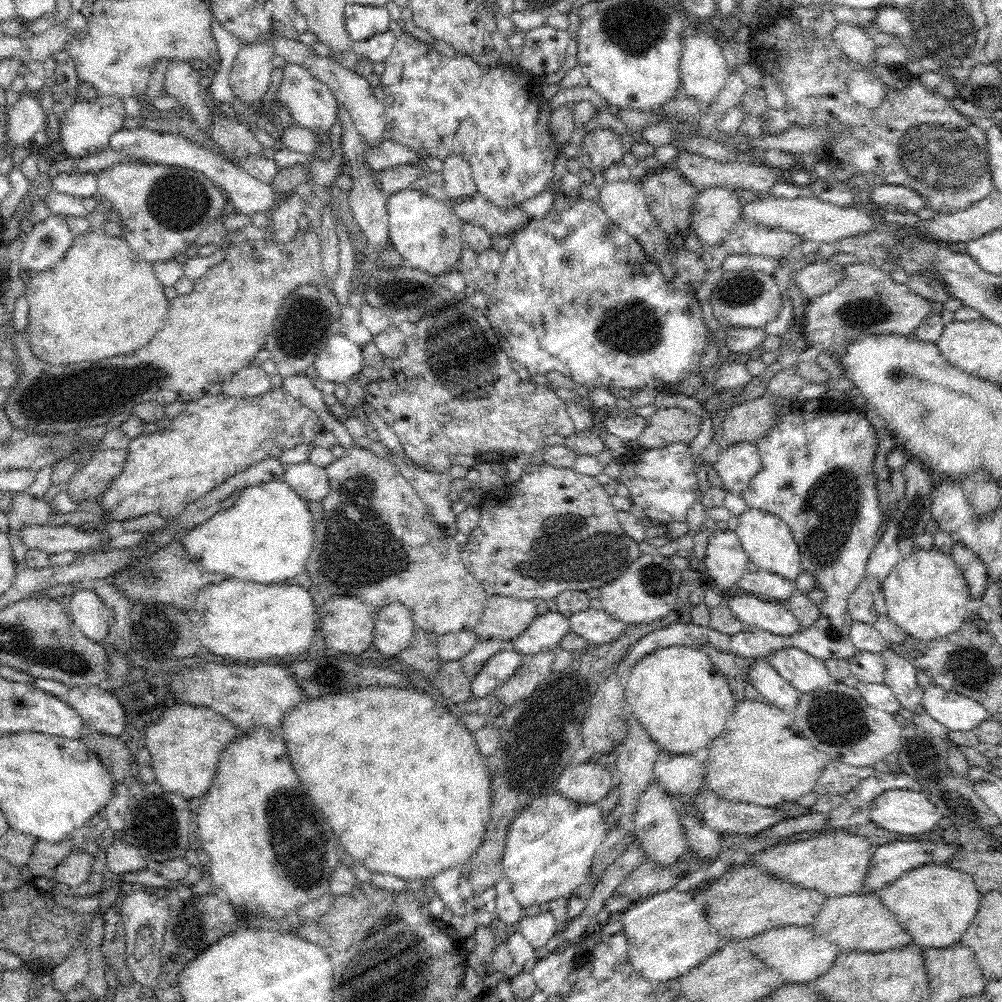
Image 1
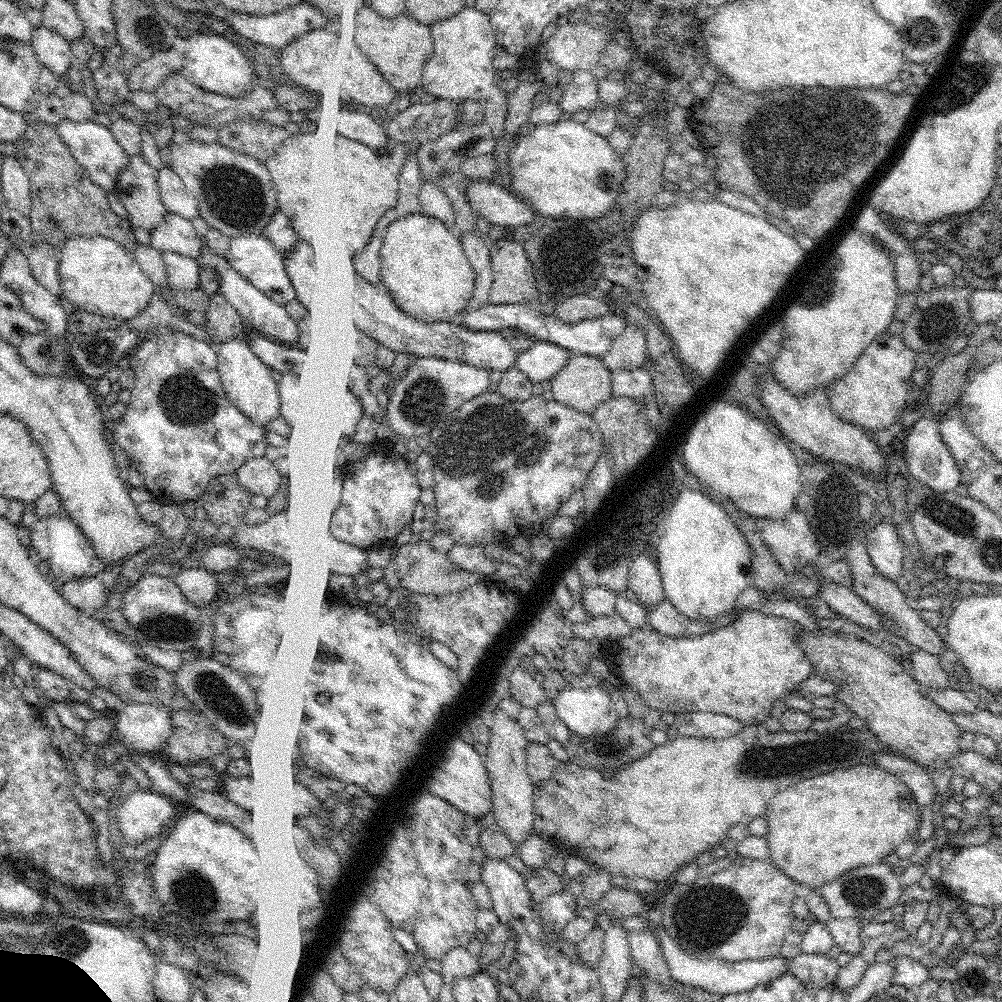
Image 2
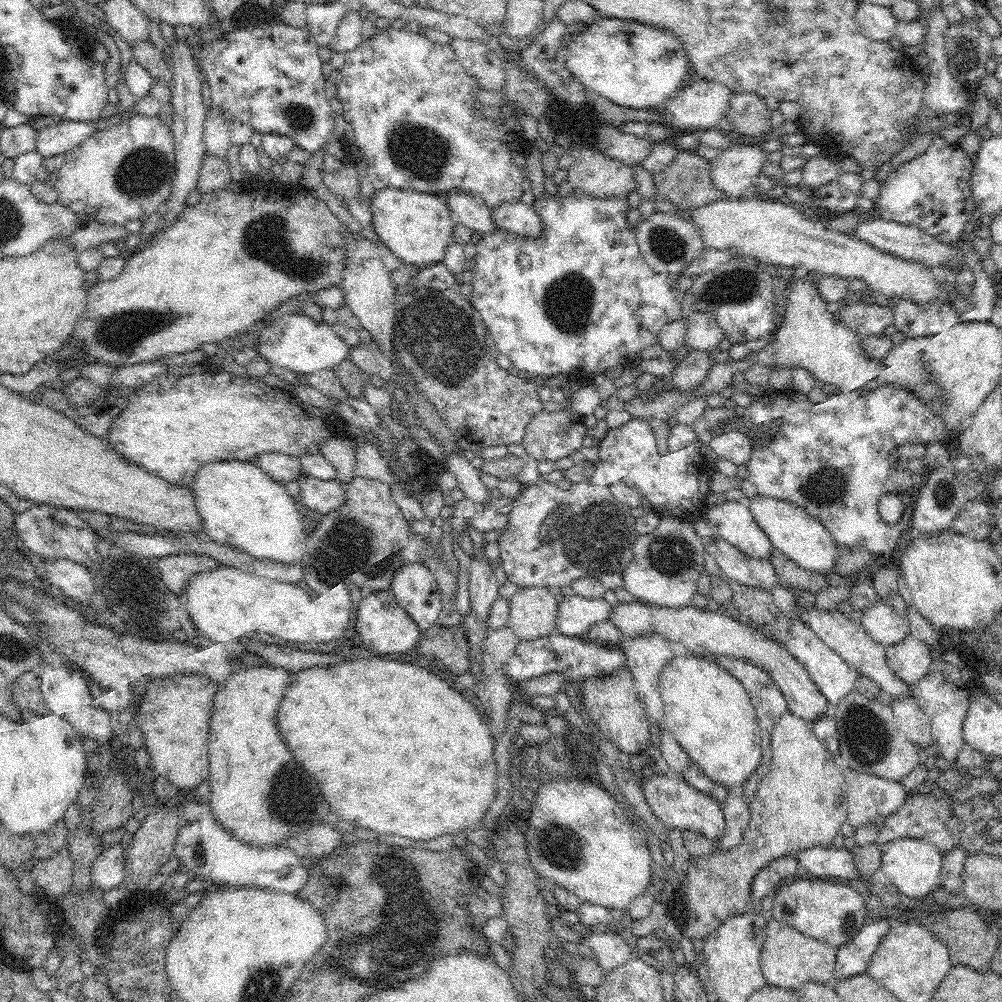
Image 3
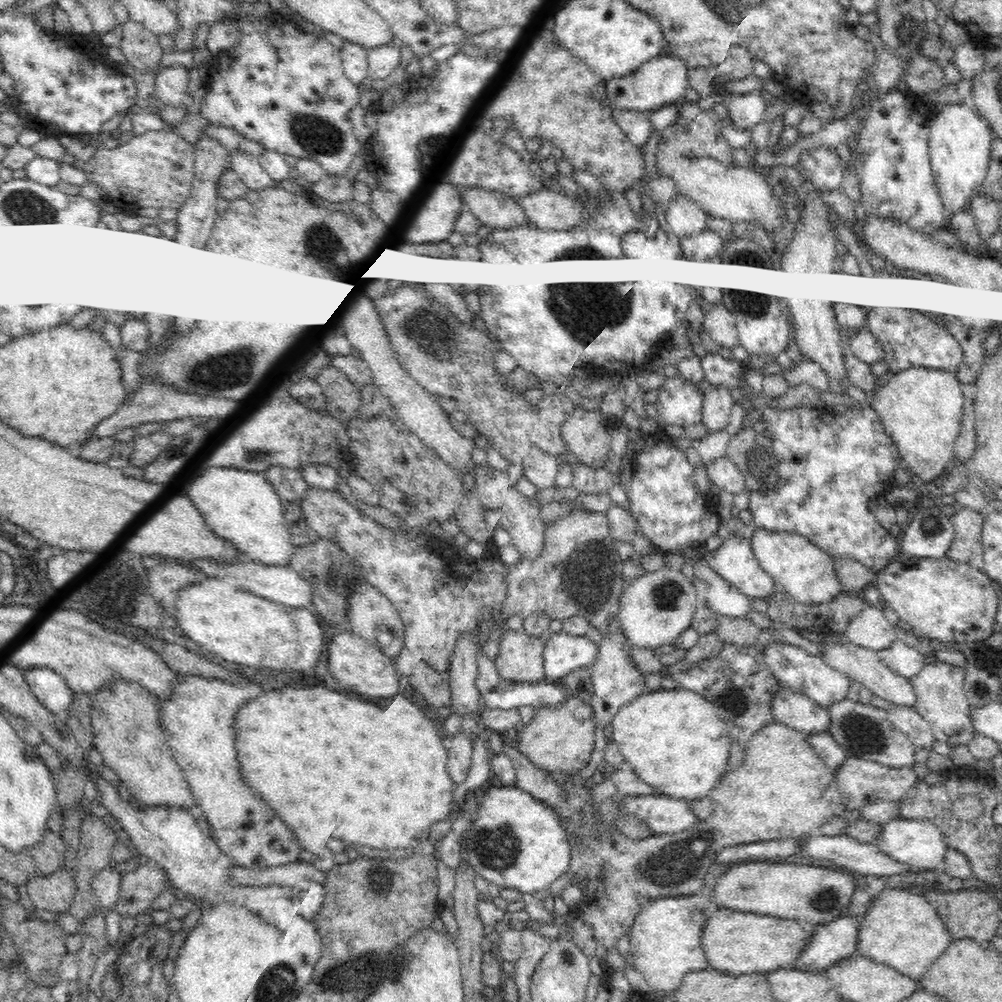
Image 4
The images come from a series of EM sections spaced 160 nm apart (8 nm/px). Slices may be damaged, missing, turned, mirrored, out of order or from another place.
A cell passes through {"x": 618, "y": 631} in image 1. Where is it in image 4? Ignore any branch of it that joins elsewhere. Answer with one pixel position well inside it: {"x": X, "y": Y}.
{"x": 797, "y": 711}

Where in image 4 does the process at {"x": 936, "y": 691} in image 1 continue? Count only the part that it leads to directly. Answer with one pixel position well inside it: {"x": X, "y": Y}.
{"x": 1000, "y": 721}

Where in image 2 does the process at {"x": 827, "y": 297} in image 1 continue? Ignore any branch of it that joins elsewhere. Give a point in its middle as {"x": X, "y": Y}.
{"x": 59, "y": 541}

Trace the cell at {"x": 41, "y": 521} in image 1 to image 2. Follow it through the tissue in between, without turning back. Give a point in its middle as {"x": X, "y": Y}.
{"x": 927, "y": 671}

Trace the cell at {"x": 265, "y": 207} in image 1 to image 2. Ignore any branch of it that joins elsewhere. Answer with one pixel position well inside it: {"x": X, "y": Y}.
{"x": 724, "y": 978}

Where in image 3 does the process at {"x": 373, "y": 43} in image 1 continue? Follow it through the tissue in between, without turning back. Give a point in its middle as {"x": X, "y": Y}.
{"x": 349, "y": 35}

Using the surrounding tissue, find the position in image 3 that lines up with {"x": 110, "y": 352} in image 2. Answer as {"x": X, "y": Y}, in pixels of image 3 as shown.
{"x": 927, "y": 500}

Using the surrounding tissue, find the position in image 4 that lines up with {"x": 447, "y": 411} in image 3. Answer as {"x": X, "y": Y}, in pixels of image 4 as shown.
{"x": 444, "y": 409}

